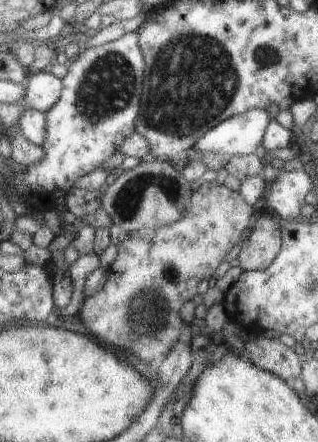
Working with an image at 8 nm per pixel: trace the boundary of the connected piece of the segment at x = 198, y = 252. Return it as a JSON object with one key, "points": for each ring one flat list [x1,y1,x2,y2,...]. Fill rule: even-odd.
{"points":[[215,182,201,183,197,190,190,192,187,205,178,220,127,233,125,239,116,245,117,256,108,267,107,281,103,288,82,300,78,314,83,326,107,346,129,350,137,356,137,360,147,364,153,364,155,360,155,366,161,363,171,346,188,330,178,316,181,304,196,295,196,285,200,280,207,280,218,271,219,264,228,258,230,249,240,243,251,228,253,214,253,208,245,203,238,191,229,190]]}

